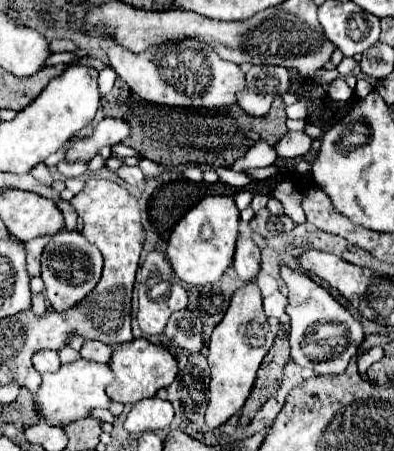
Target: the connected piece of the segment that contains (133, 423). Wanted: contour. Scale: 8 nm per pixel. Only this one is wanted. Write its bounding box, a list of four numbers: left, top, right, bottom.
[123,397,173,435]

